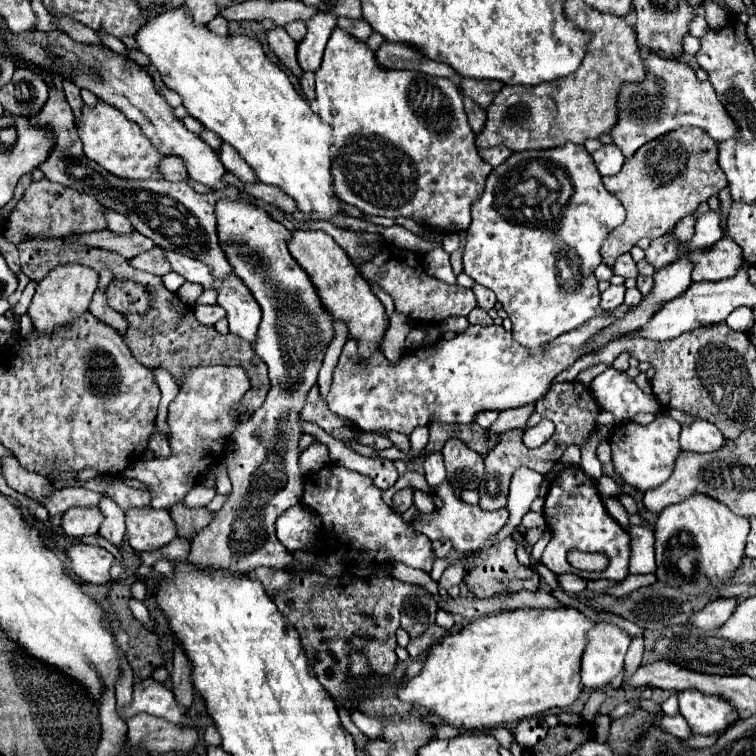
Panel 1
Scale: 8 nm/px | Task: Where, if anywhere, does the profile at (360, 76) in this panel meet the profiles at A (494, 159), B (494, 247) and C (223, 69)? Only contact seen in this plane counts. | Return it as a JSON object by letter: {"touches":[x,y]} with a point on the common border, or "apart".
{"A":{"touches":[483,159]},"B":{"touches":[478,199]},"C":{"touches":[329,151]}}

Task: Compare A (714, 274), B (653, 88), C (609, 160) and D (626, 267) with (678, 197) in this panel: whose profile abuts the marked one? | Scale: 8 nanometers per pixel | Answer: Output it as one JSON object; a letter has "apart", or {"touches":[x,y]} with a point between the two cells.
{"A":"apart","B":{"touches":[673,131]},"C":{"touches":[615,173]},"D":{"touches":[617,257]}}

